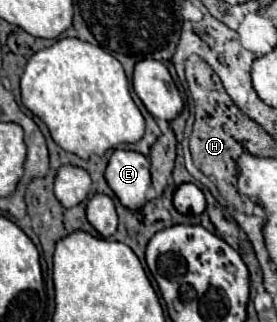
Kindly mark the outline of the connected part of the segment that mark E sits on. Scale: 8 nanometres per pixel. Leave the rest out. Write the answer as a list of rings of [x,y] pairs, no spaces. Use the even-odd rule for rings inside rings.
[[[115,149],[105,179],[121,205],[129,211],[139,211],[147,203],[147,189],[151,185],[149,161],[145,155],[125,149]]]

